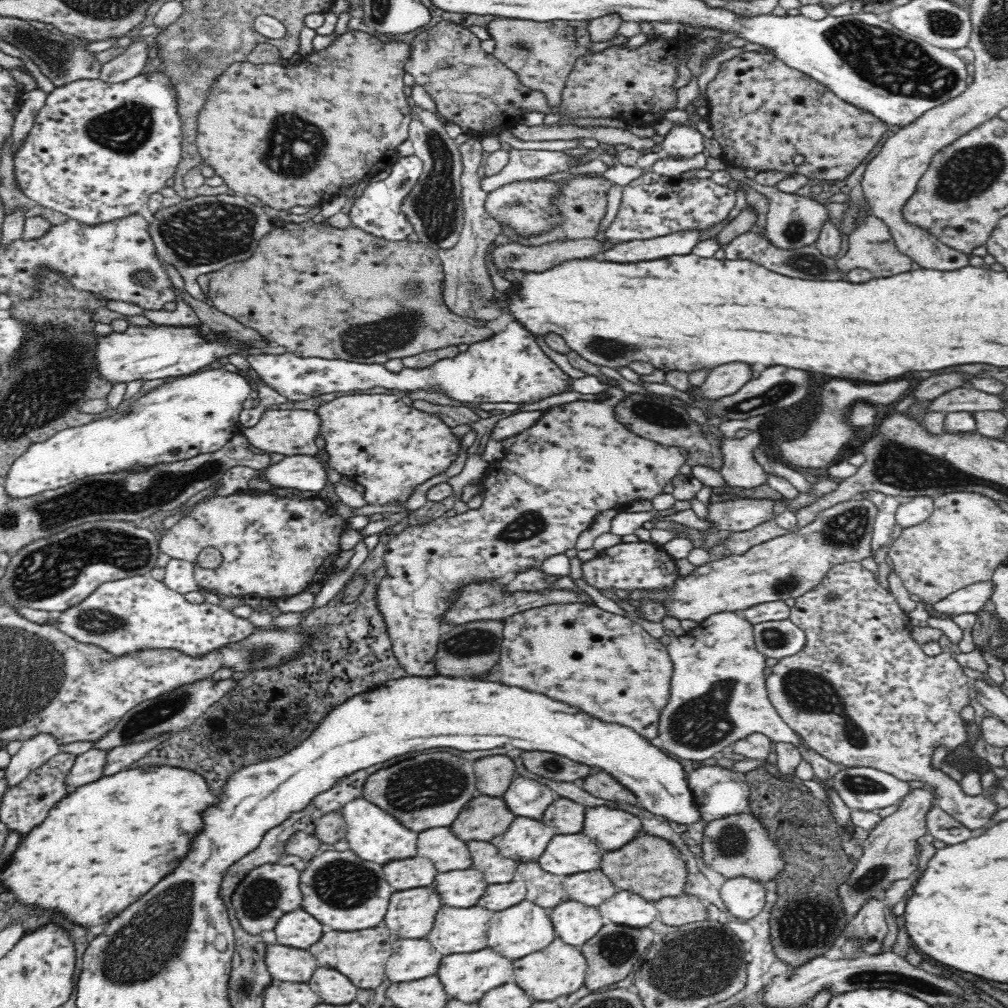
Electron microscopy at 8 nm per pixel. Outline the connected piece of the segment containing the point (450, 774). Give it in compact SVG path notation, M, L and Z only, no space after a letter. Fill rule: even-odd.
M434 752L418 754L416 758L402 760L374 772L364 783L362 797L397 818L406 828L420 834L428 828L449 827L466 804L480 795L470 760L450 752Z

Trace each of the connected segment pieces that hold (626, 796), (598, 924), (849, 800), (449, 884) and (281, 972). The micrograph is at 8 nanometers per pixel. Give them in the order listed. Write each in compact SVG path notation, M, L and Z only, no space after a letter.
M600 770L580 781L582 788L597 797L617 803L638 804L636 795L614 776Z
M569 899L548 913L556 936L575 947L581 947L596 936L605 922L599 907L591 907Z
M869 767L840 768L832 787L848 808L875 812L900 803L911 792L908 781Z
M472 866L466 870L438 873L432 887L443 905L470 908L477 904L488 885L483 872Z
M278 943L267 945L265 963L272 980L282 983L308 983L318 969L318 961L307 949Z

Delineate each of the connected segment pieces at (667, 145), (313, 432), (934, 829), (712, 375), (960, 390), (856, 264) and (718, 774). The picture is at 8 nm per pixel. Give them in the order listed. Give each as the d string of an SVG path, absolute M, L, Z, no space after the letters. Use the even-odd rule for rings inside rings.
M675 125L665 137L660 139L662 150L642 154L636 164L648 170L658 160L696 157L705 149L704 140L704 135L698 129L688 125Z
M266 409L252 428L243 430L247 441L268 454L284 454L284 456L296 456L304 454L306 456L316 456L318 447L314 443L314 438L319 434L320 419L315 411L301 409Z
M937 804L929 808L925 823L926 831L932 834L936 840L942 840L947 845L960 844L976 834L950 814L944 812Z
M722 364L713 368L696 390L710 401L730 396L752 380L752 371L752 366L746 364Z
M962 386L953 388L942 396L931 400L925 412L976 412L993 410L1000 411L1005 402L996 394L988 394L981 390L976 390L972 386Z
M871 214L866 218L864 224L854 229L849 235L849 249L845 252L844 256L836 259L836 267L844 272L848 272L852 268L865 268L872 273L874 279L896 276L903 272L912 271L915 267L915 262L910 256L902 254L893 245L894 239L885 222Z
M704 766L690 772L687 775L687 783L693 792L700 816L706 823L750 811L749 796L751 791L748 790L744 775L738 774L738 772L718 766Z

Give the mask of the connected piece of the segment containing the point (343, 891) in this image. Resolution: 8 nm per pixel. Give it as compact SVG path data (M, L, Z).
M336 849L319 852L314 858L307 861L306 868L300 871L300 890L302 891L301 908L320 921L325 929L348 932L361 931L383 924L382 920L389 907L388 902L394 893L390 883L386 880L382 865L362 860L351 849L343 852L336 851Z

